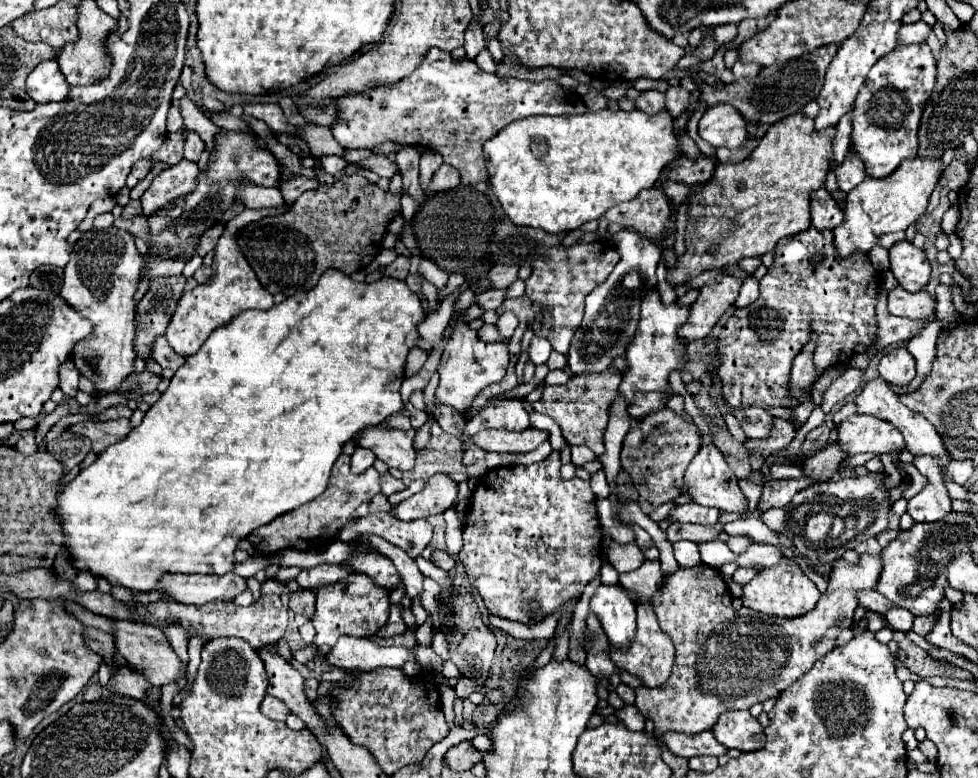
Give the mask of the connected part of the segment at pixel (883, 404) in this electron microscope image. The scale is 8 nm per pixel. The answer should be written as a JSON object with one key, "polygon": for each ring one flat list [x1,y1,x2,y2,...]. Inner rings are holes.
{"polygon":[[878,376,878,378,874,378,874,380,870,380,870,382,864,384,862,392,856,396,856,406,858,406,858,412,860,412,860,414,876,416,876,418,880,418,880,420,886,420,886,422,894,424,894,426,902,432,902,436,904,436,904,440,906,440,906,448,908,448,914,456,918,456,918,454,936,456,936,458,940,460,940,468,942,468,942,470,944,470,944,466,950,462,950,458,948,458,948,454,946,454,946,450,944,450,942,438,936,434,936,430,930,426,930,422,928,422,922,414,918,414,918,412,910,410,908,406,904,406,904,404,900,402,900,394,894,392,892,386,890,386,882,376]]}

